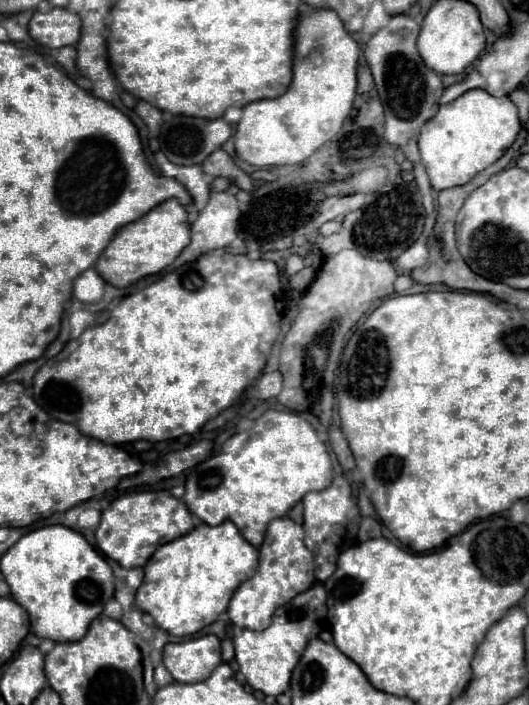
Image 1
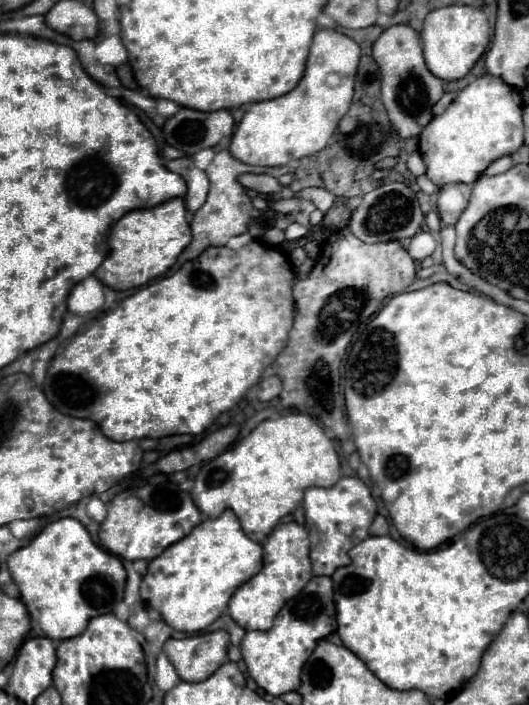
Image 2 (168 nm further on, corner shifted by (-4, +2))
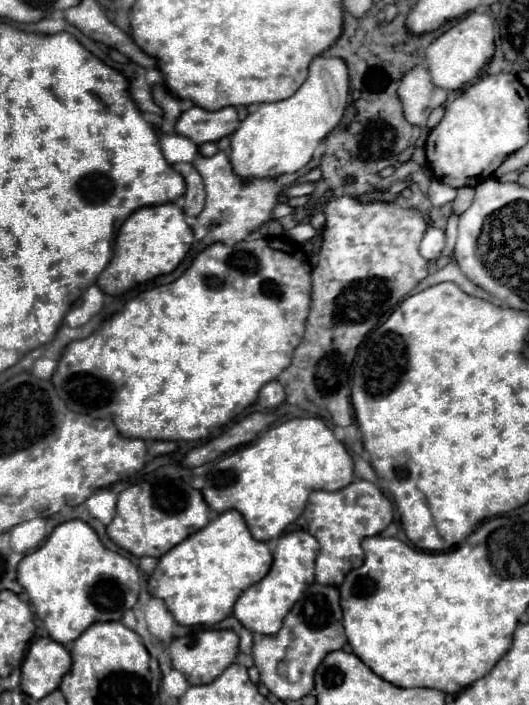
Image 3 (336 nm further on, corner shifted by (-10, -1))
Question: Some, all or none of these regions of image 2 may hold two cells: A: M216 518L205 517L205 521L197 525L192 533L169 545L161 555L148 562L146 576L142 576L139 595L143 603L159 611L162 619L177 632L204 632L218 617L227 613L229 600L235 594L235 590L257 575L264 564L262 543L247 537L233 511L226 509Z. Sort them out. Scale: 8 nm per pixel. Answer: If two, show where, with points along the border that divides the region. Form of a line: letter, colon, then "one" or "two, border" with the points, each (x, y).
A: one

